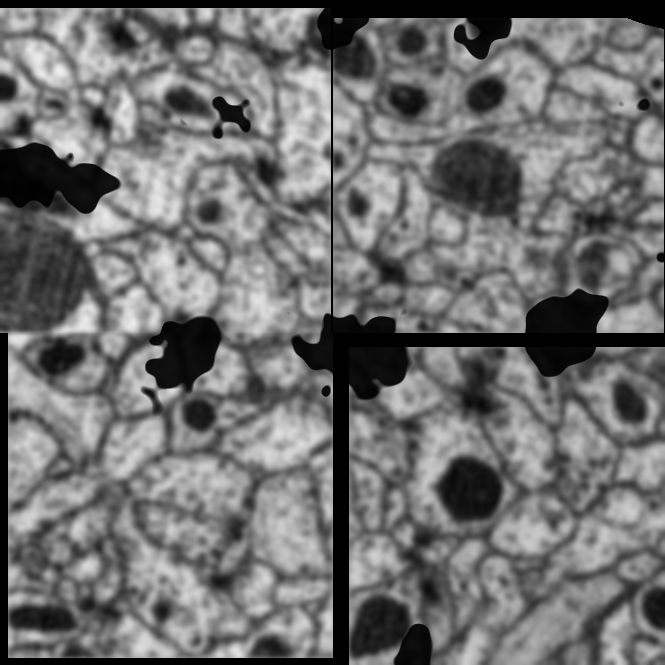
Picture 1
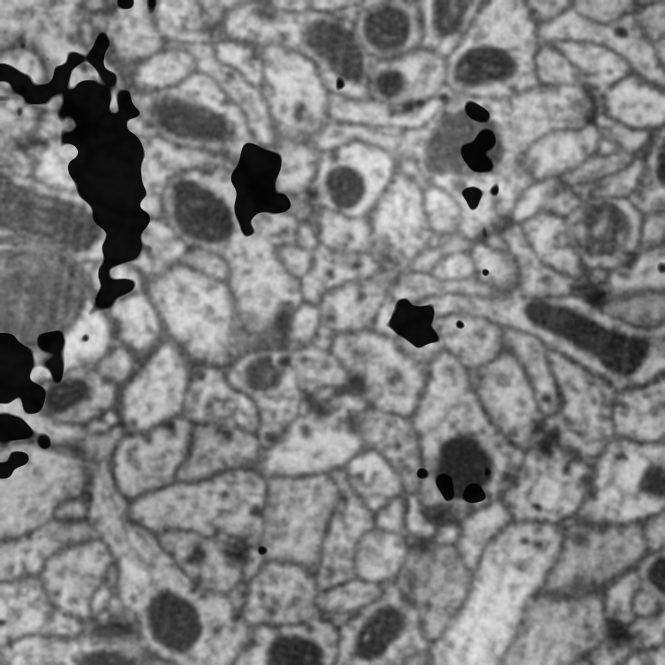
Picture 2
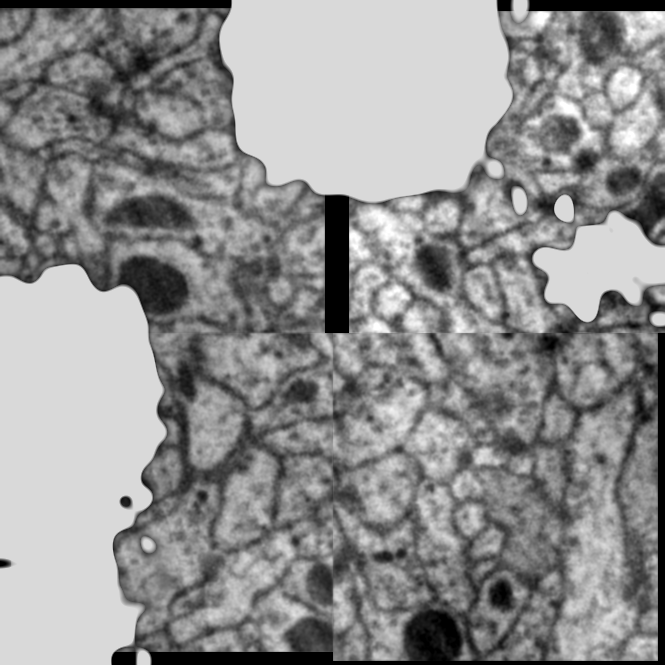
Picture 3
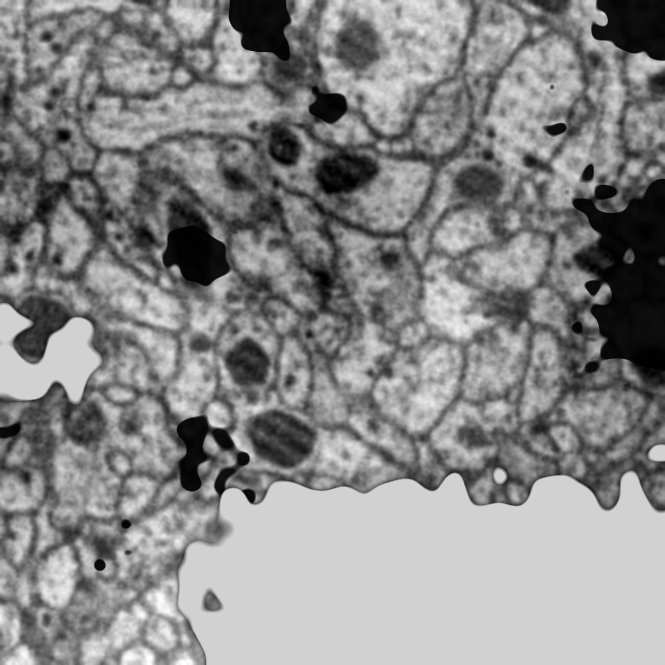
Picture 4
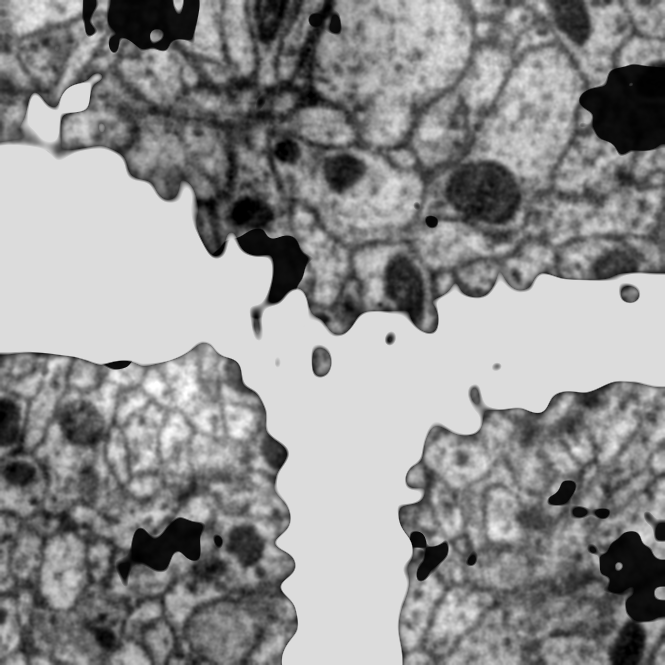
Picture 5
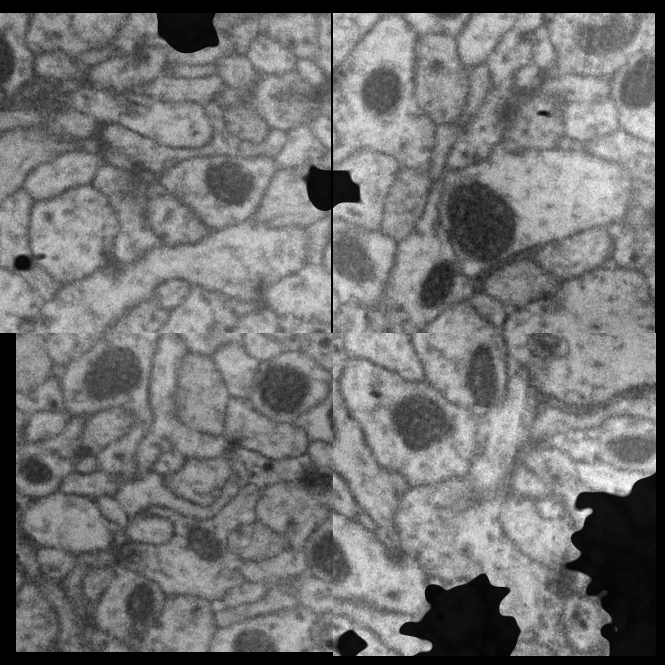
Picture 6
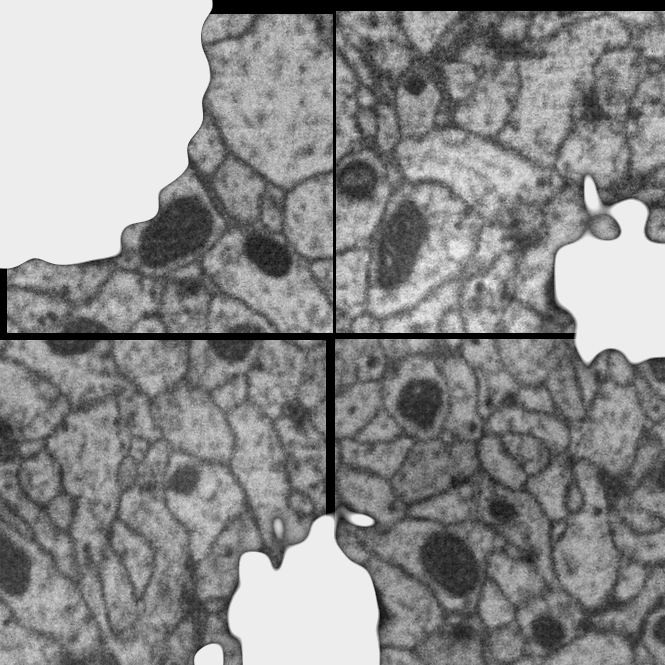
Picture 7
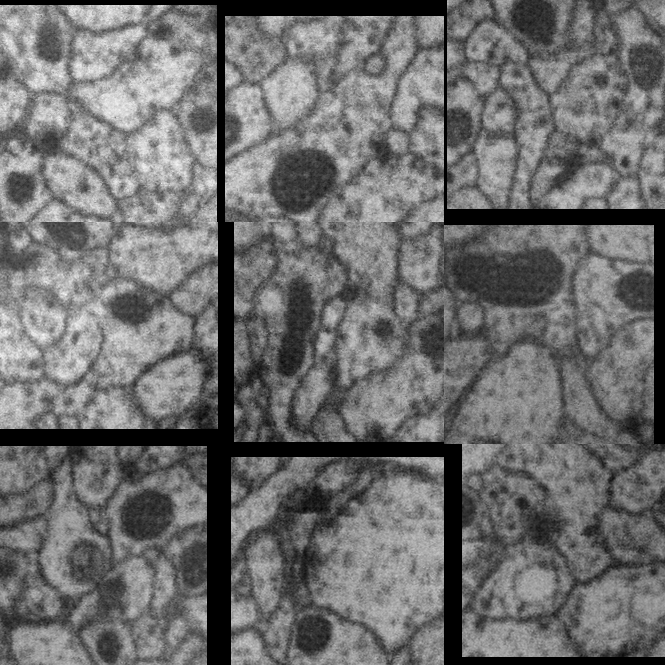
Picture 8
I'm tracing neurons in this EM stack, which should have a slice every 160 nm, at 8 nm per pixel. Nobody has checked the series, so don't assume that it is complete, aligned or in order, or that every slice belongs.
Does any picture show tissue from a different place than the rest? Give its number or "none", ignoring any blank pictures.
none

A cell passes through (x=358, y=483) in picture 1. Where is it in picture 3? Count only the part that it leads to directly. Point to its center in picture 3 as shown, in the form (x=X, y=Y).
(x=439, y=443)

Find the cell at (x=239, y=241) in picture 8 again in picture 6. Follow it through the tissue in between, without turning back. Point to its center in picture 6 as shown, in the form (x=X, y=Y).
(x=297, y=198)

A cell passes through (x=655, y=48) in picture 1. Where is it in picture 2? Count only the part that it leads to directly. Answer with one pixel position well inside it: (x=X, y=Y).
(x=627, y=35)

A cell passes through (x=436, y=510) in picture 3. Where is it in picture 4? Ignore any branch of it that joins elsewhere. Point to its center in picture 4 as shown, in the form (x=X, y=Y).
(x=600, y=415)

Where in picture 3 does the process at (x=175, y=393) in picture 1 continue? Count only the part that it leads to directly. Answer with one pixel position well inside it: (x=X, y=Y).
(x=217, y=419)

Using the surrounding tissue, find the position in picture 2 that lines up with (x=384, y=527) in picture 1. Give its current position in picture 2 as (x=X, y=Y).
(x=383, y=509)

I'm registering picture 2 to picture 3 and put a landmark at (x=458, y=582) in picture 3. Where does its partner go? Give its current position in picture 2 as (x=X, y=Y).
(x=344, y=618)

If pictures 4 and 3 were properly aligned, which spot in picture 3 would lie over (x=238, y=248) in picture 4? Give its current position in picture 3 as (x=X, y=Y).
(x=222, y=267)

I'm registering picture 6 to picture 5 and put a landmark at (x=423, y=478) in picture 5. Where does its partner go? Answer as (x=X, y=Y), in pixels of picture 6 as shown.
(x=209, y=224)

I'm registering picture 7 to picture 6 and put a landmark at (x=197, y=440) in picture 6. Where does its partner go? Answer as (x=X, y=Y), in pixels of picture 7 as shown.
(x=486, y=459)

